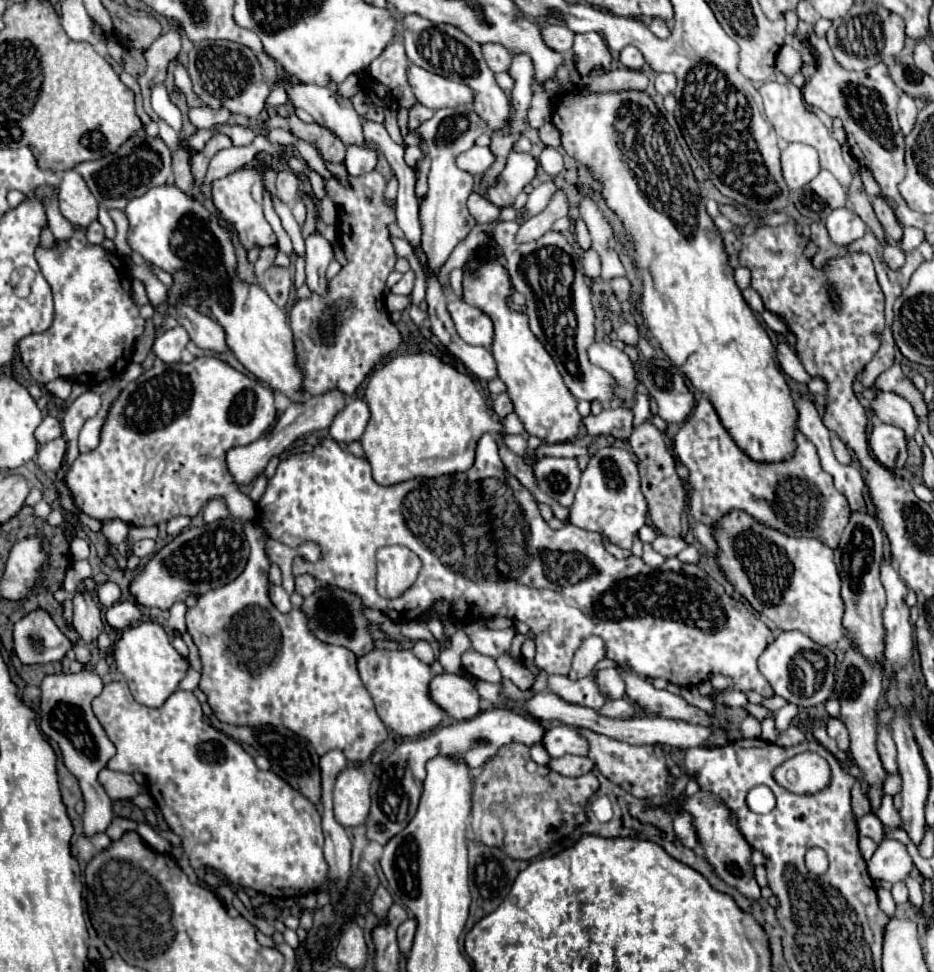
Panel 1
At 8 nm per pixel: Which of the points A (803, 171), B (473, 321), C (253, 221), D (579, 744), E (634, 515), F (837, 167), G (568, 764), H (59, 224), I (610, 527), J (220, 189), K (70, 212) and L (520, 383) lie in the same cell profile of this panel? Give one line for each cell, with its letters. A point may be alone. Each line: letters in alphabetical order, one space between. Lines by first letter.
A
B
C J
D
E I
F
G
H
K
L

